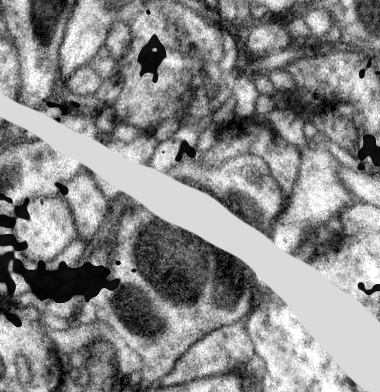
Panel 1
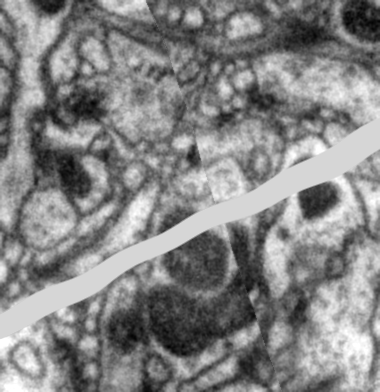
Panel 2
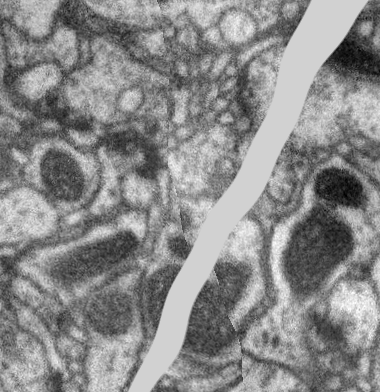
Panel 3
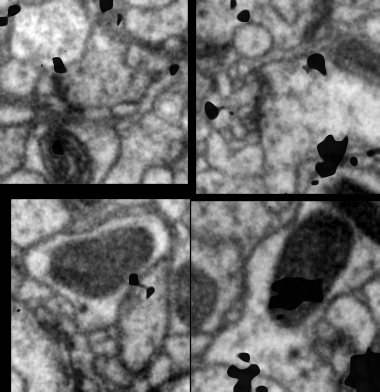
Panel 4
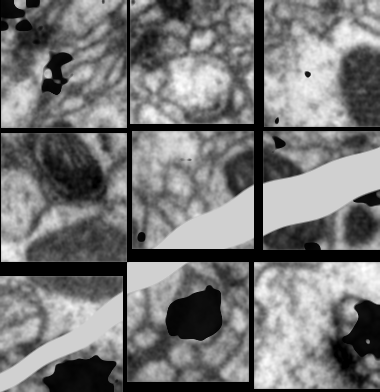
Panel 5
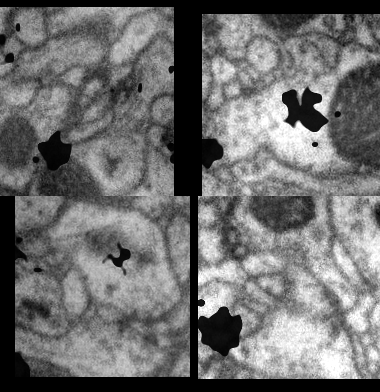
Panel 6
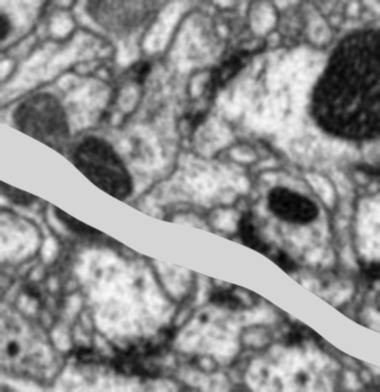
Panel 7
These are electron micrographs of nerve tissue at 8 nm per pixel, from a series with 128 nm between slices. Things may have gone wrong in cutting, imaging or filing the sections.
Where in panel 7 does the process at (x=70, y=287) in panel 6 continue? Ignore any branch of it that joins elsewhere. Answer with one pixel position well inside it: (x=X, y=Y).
(x=61, y=335)

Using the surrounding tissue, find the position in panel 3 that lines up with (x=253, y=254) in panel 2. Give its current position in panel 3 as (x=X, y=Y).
(x=263, y=251)

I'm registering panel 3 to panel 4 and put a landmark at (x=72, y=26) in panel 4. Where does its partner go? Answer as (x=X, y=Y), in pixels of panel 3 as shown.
(x=66, y=45)

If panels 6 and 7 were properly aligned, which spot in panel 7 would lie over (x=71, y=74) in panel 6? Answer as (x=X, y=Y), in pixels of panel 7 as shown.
(x=91, y=57)

